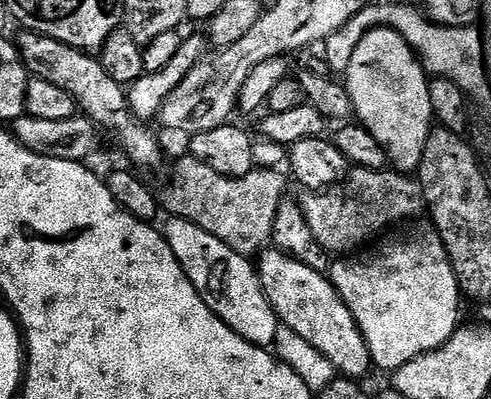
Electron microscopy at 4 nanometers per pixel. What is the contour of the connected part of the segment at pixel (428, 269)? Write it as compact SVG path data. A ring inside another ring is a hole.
M425 225L407 230L398 241L374 244L365 251L370 253L362 252L360 255L334 260L327 274L361 329L369 348L369 360L376 368L378 365L381 369L392 371L403 367L403 363L411 363L411 359L447 343L447 339L451 339L451 335L459 328L457 312L461 309L463 294L457 285L457 276L451 267L440 235L436 229Z

